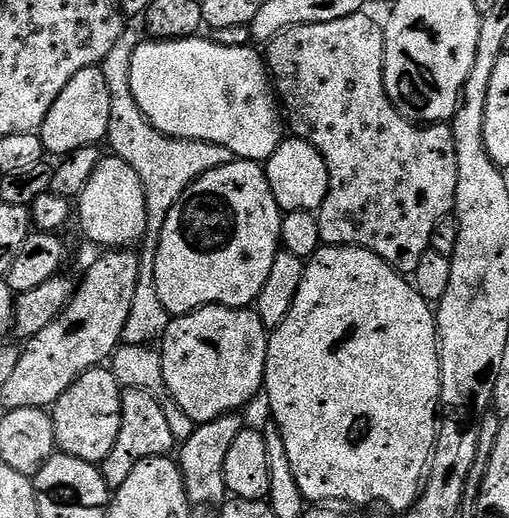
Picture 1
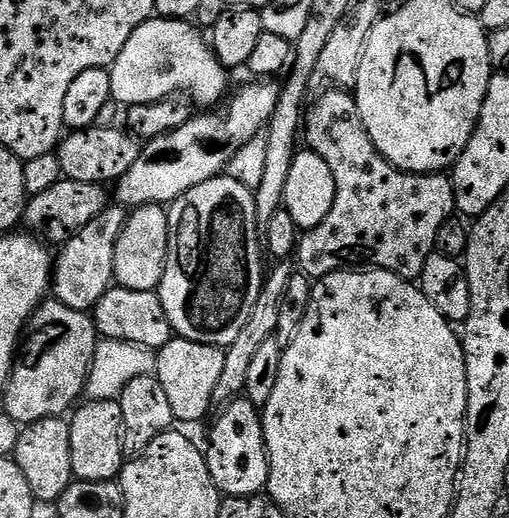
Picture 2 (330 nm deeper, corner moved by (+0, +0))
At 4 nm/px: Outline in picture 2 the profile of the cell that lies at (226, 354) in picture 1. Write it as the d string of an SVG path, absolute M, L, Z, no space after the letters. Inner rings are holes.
M173 338L166 346L156 352L155 375L162 382L162 390L166 390L166 398L170 401L170 410L177 421L192 424L207 414L213 407L214 386L218 386L218 377L222 374L224 349L213 344L190 342Z

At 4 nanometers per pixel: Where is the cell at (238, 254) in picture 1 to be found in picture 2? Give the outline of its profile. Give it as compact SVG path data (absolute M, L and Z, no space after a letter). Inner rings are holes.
M221 174L202 182L202 186L194 186L194 190L186 190L186 194L178 197L167 209L167 214L168 261L158 289L162 310L166 310L166 318L170 318L170 326L179 339L225 349L234 342L234 338L238 338L242 326L246 326L246 318L250 318L250 310L254 310L254 302L258 302L266 275L253 189Z

